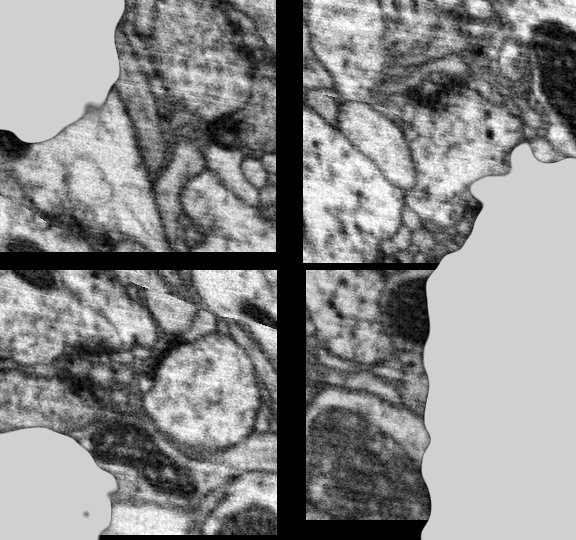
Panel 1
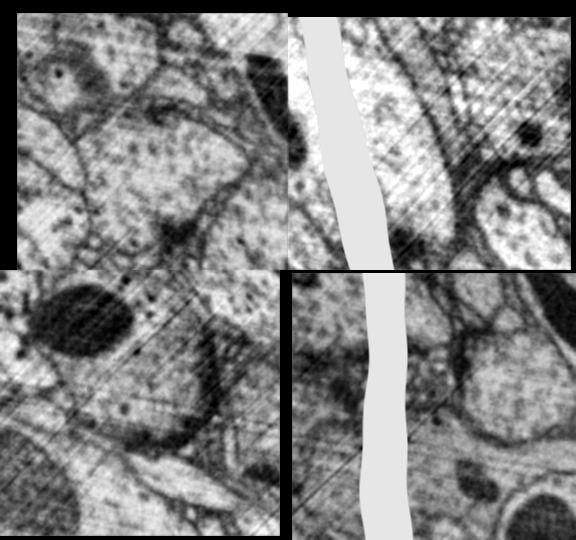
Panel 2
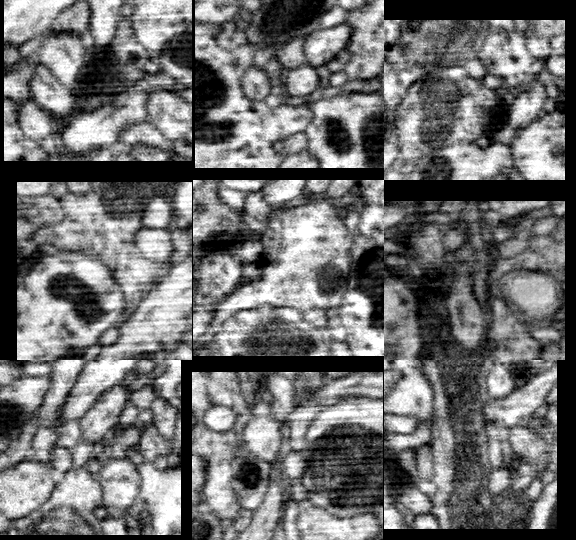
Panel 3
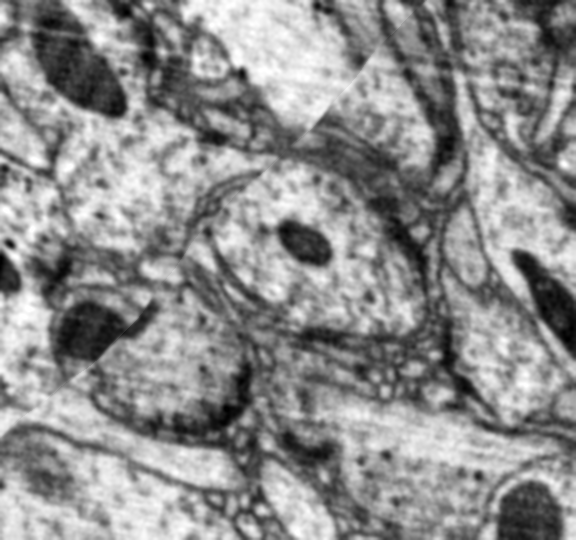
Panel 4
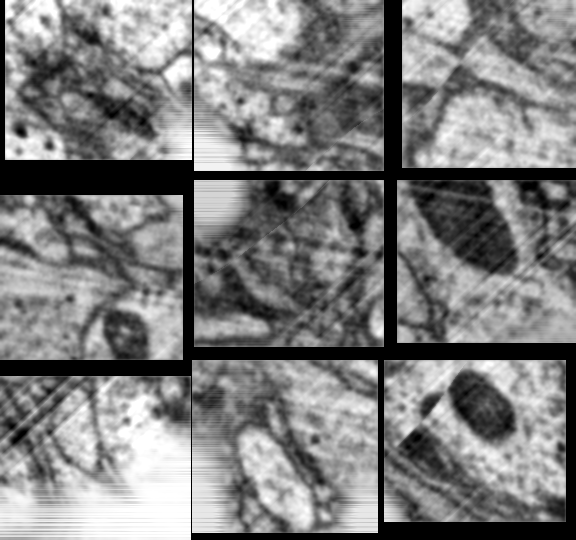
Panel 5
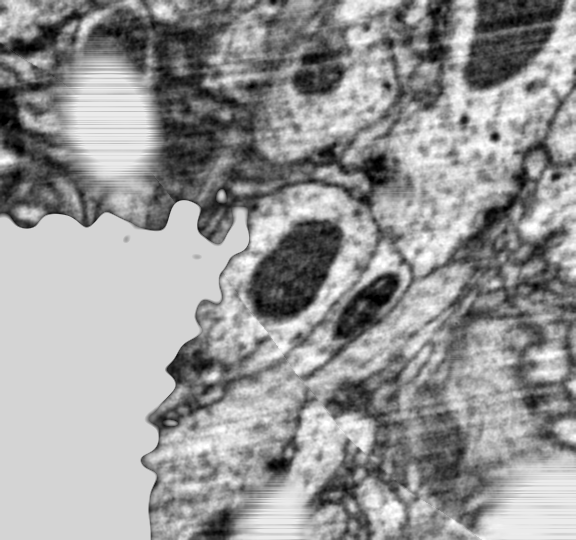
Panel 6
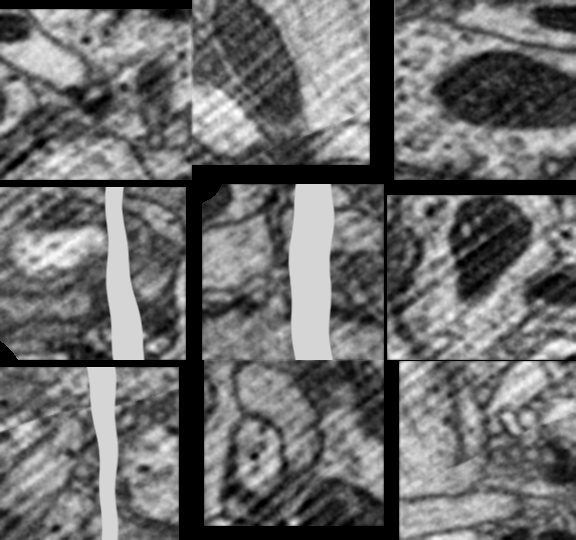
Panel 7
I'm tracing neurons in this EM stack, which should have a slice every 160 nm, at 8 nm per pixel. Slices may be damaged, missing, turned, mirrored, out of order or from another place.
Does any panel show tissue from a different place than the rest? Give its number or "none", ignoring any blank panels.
3

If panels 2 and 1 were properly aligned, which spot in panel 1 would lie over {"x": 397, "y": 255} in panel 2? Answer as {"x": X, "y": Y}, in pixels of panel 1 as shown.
{"x": 65, "y": 218}

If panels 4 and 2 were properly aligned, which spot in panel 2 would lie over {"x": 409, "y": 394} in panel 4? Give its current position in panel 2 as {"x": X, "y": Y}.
{"x": 419, "y": 405}

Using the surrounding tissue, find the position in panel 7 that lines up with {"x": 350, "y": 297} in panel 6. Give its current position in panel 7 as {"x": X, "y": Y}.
{"x": 537, "y": 34}

